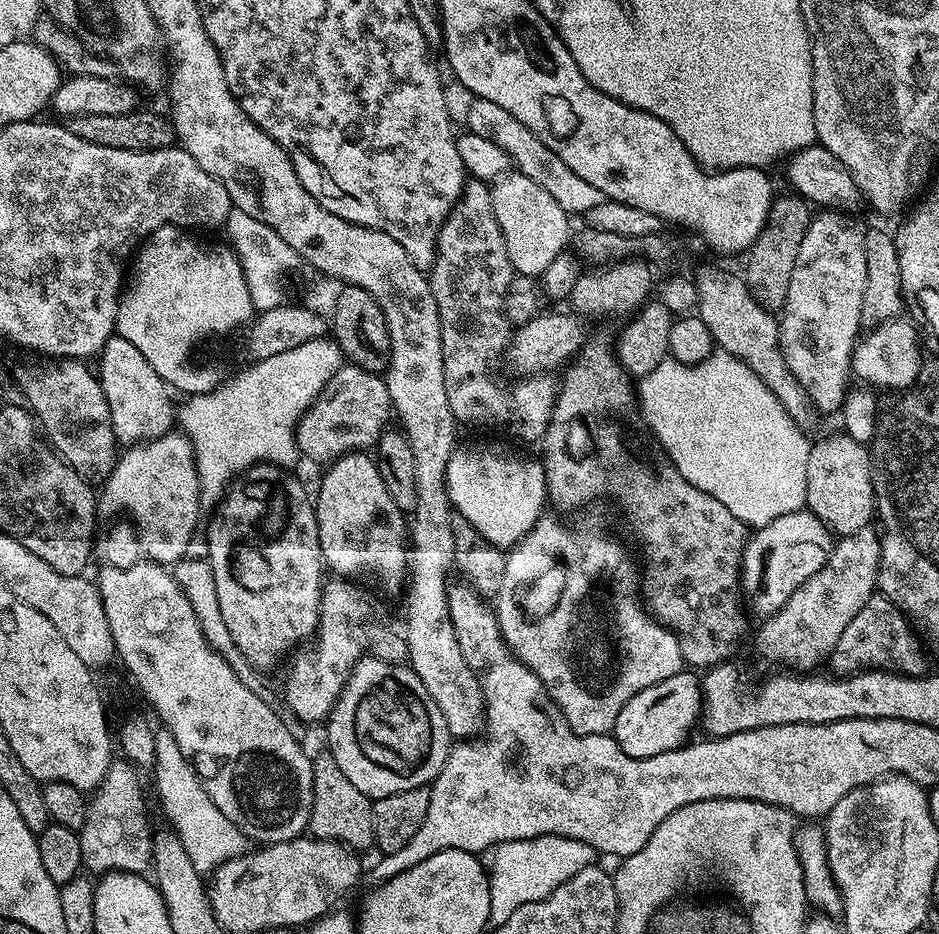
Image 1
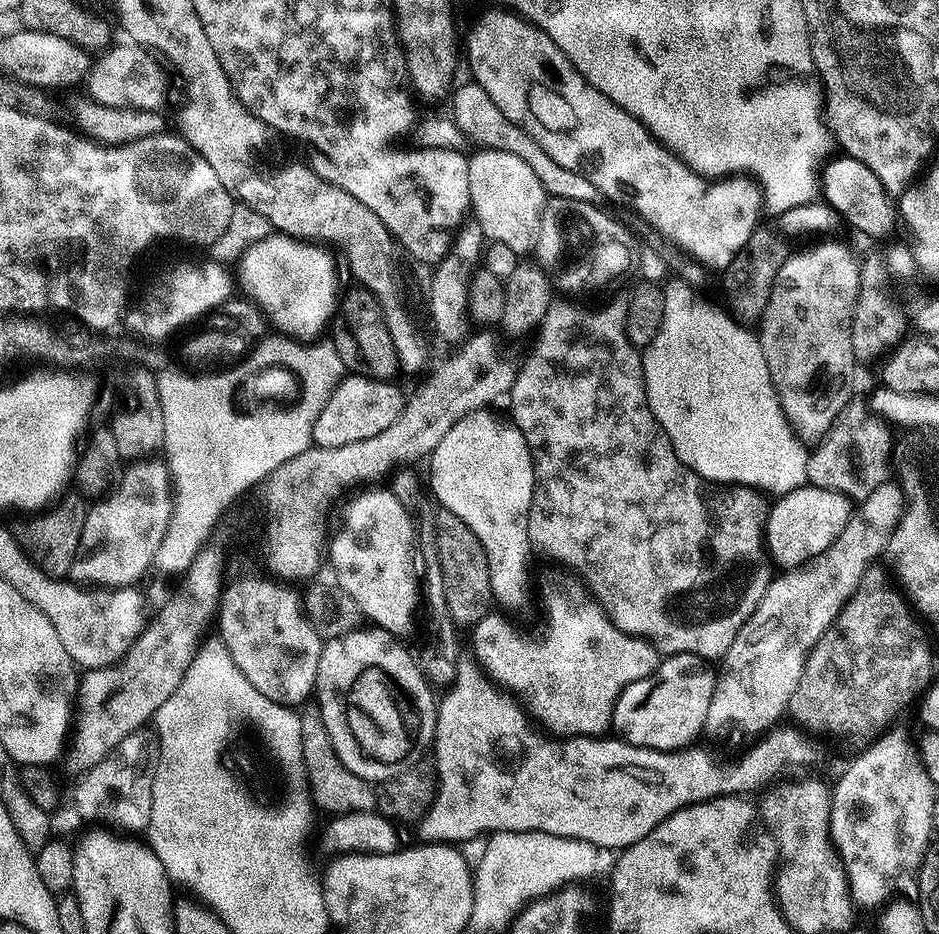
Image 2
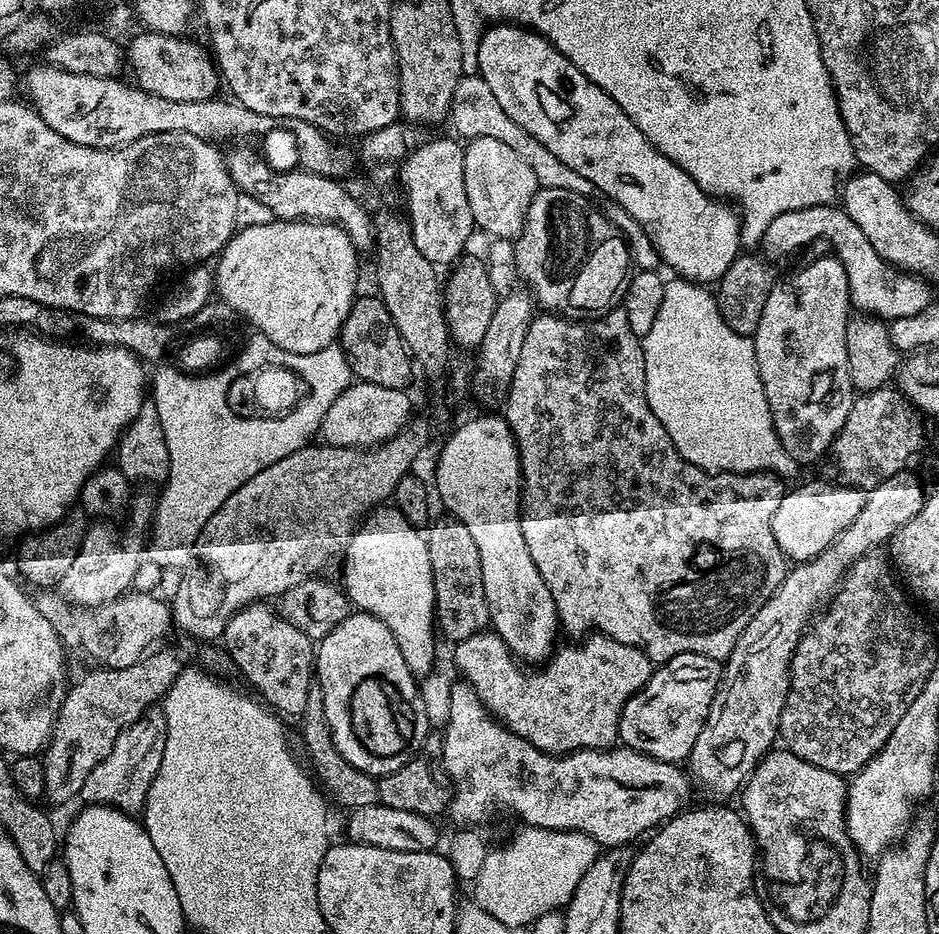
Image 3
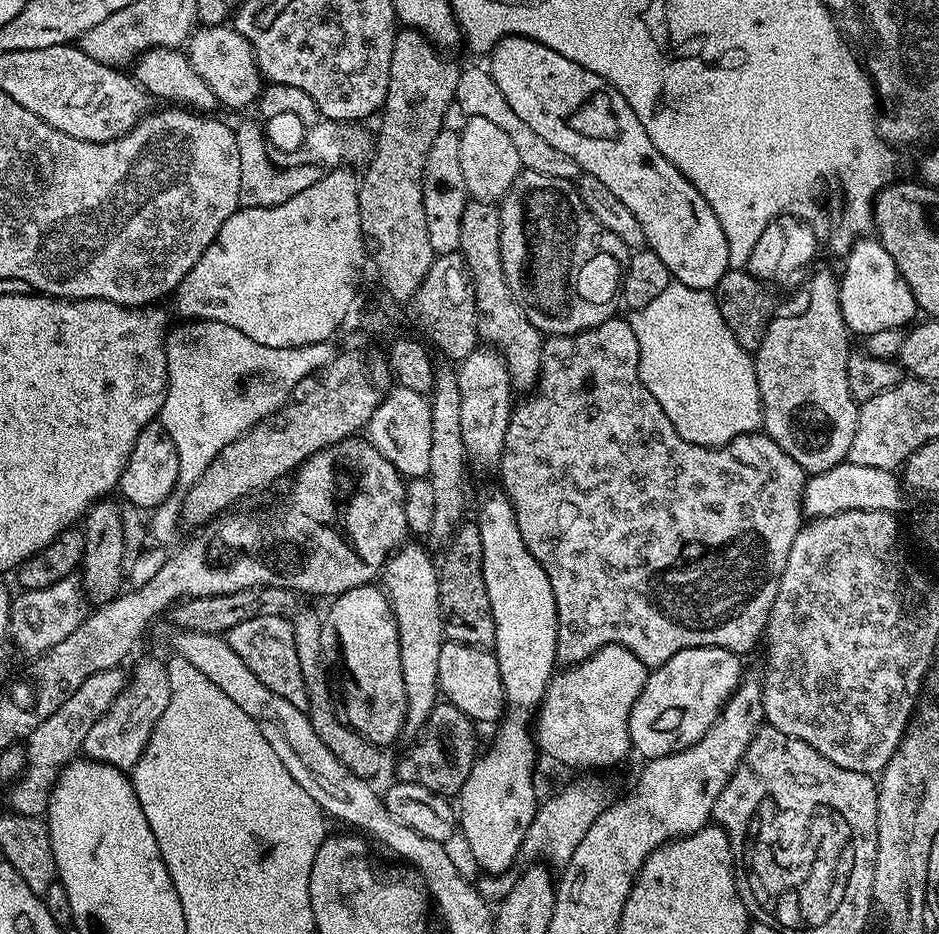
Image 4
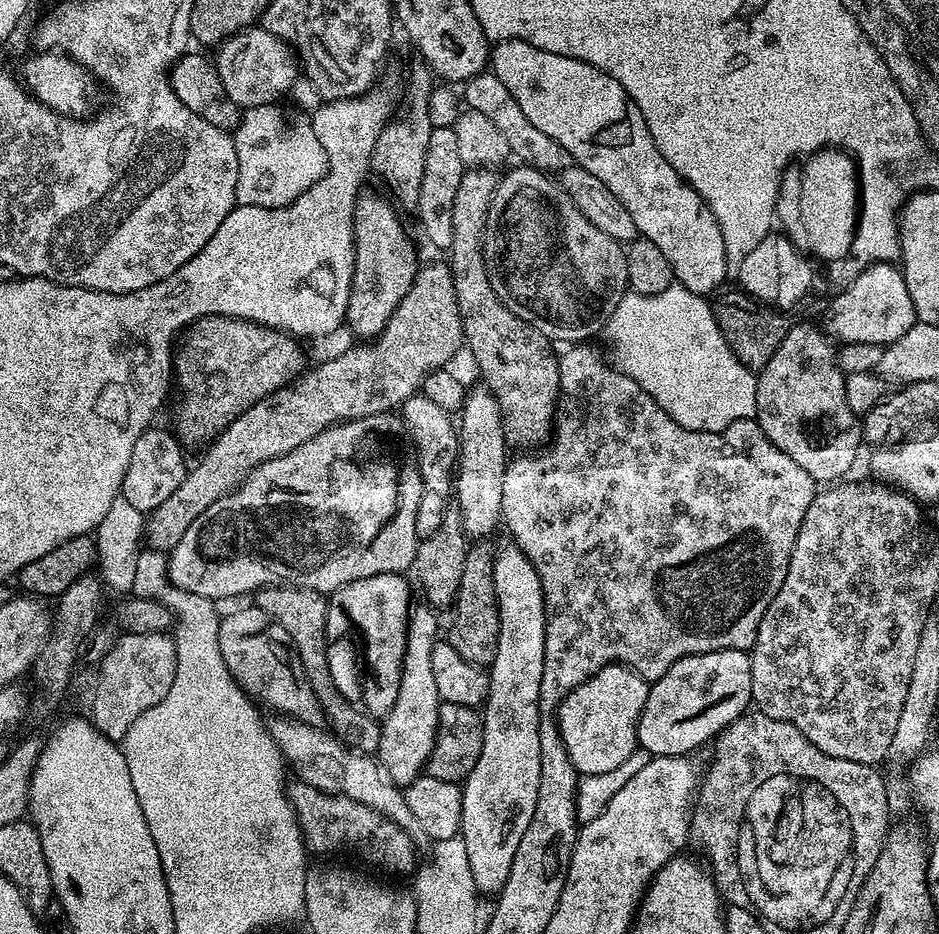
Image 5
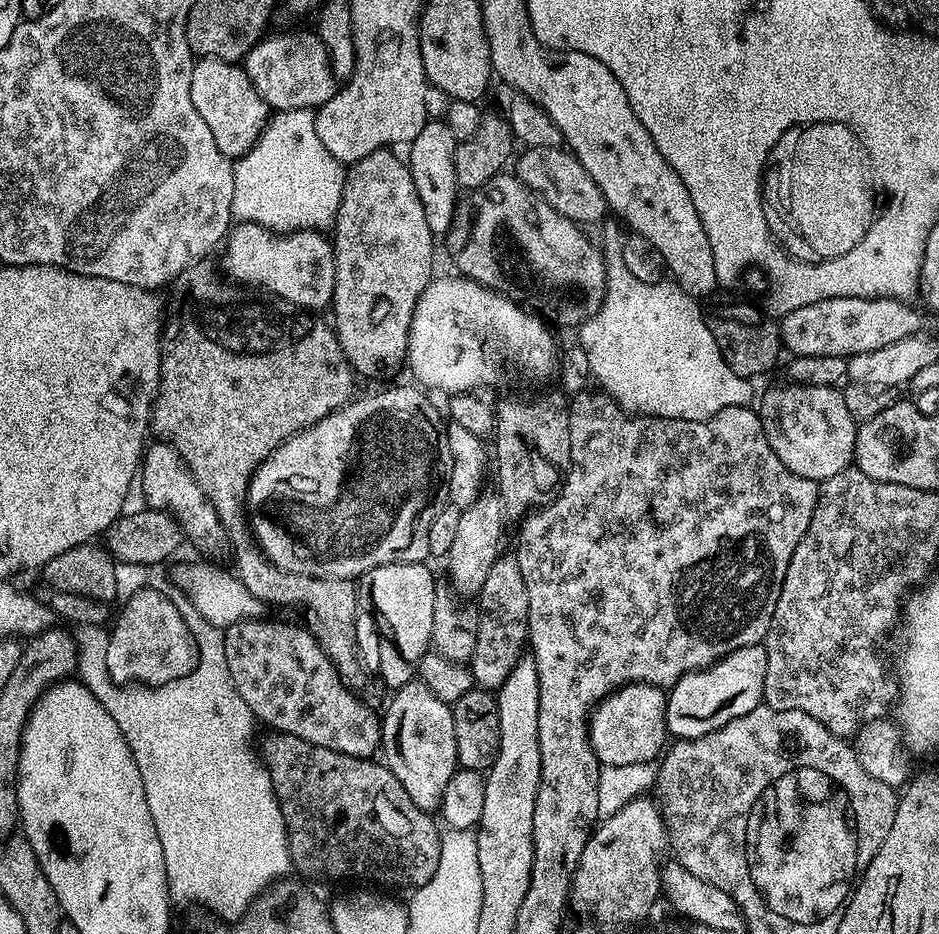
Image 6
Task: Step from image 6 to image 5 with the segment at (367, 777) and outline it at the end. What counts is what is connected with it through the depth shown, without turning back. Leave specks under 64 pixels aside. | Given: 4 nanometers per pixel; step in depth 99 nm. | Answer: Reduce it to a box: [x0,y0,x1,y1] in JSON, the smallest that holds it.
[286,782,416,872]

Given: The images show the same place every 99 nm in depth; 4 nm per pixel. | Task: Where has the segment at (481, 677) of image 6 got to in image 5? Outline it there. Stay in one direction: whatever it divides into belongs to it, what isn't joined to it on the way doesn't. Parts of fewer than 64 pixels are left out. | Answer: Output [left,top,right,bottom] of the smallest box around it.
[446,542,500,666]

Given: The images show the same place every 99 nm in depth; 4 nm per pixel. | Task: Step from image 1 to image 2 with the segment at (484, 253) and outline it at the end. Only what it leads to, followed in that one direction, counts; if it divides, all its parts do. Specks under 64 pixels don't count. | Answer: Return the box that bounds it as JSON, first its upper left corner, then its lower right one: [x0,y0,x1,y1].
[428,222,486,346]

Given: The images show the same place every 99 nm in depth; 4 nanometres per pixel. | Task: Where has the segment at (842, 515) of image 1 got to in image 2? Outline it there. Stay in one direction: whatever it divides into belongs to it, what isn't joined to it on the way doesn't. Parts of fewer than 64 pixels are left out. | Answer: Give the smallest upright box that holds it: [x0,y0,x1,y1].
[808,402,894,502]

